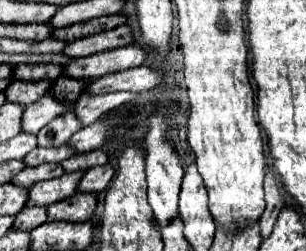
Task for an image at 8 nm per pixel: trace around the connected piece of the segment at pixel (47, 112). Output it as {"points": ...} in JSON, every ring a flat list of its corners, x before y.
{"points":[[44,95,40,101,28,105,24,109,22,117,22,131,24,133,38,133,46,123,56,119,58,115,64,115,68,111,74,111,74,103,58,103,54,95]]}

